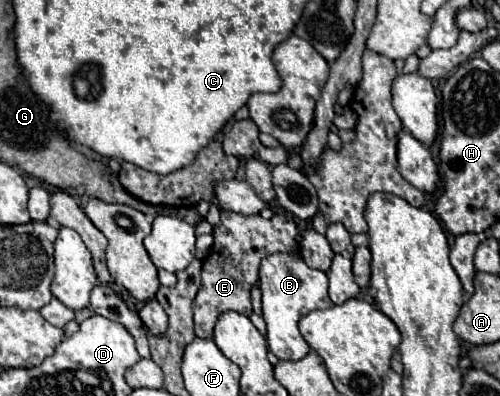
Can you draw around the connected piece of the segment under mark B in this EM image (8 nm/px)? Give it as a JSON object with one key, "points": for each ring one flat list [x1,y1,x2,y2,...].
{"points":[[276,253,262,259,260,265,260,291,262,291,262,317,268,325,266,341,278,359,302,359,308,355,310,345,304,341,298,321,314,309,332,305,328,297,328,277,324,271,310,269,300,257]]}

